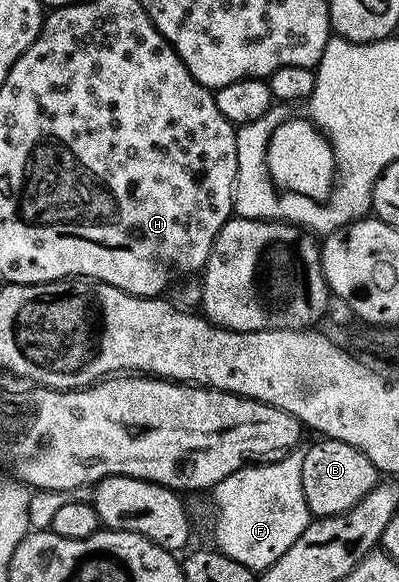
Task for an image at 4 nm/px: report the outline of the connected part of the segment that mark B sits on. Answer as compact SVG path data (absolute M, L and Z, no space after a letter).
M318 439L311 449L305 450L303 459L304 499L307 500L307 505L315 518L340 515L356 507L356 503L360 503L360 499L364 499L364 495L378 484L379 480L380 474L377 467L360 450L348 443Z

